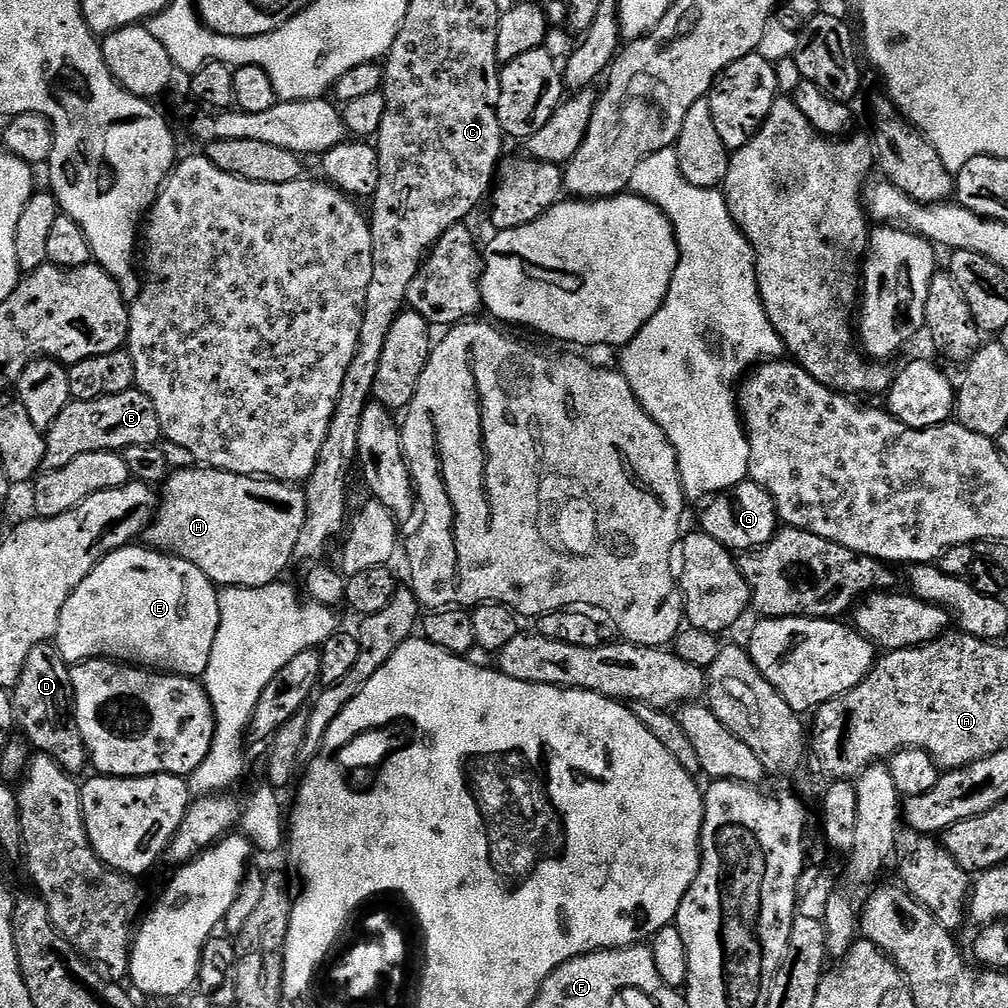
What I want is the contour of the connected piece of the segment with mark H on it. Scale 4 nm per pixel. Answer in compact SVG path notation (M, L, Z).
M193 466L190 468L177 468L164 480L162 484L162 495L158 500L156 517L152 525L146 529L142 540L147 547L156 549L157 552L167 552L173 556L179 556L181 560L188 560L198 570L202 570L211 578L213 584L224 588L256 588L264 587L267 584L279 581L284 571L294 564L292 555L294 546L298 546L298 534L302 534L302 526L306 522L307 495L305 489L300 486L293 486L283 480L270 480L262 476L239 476L233 472L227 472L221 468L210 468L207 466Z

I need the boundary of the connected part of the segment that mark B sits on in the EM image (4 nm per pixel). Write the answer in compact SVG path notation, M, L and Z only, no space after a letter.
M133 390L106 398L72 400L47 428L46 439L48 452L44 456L44 468L53 472L82 454L120 452L130 446L159 445L162 433L154 402L150 402L145 392Z

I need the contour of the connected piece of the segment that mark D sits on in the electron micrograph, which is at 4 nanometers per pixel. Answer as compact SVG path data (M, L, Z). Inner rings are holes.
M55 643L39 644L30 650L30 658L26 658L26 666L14 689L14 707L19 727L24 727L23 735L33 749L53 756L66 771L73 774L80 774L84 767L89 767L88 748L70 719L74 708L72 669L56 649Z

